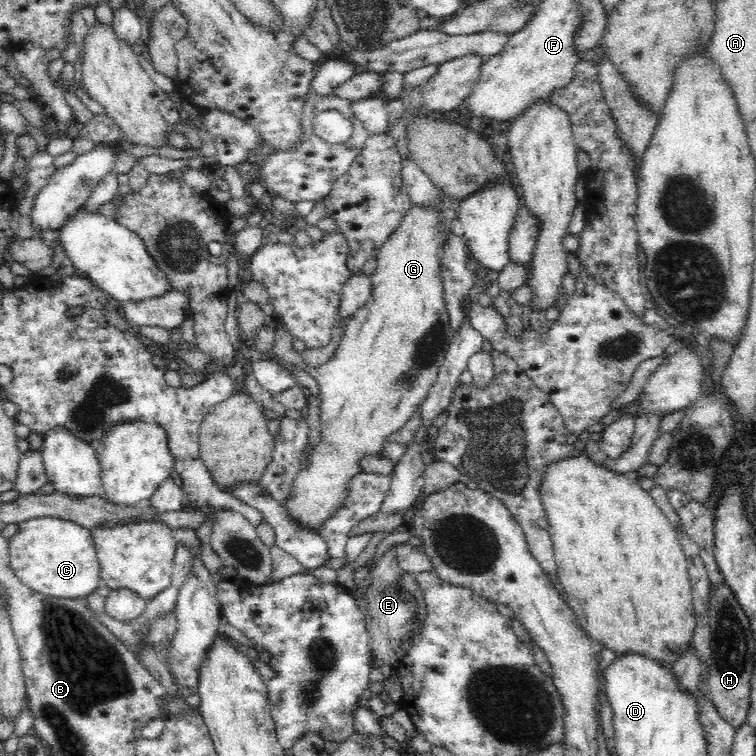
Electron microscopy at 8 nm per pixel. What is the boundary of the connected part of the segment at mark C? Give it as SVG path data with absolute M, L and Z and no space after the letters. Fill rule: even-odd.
M53 517L32 518L18 524L18 532L9 540L10 569L32 591L51 598L82 599L95 592L101 584L97 551L90 530L78 523Z

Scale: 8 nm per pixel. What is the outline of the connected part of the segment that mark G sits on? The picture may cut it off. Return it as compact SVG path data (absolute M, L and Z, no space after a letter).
M440 191L440 198L436 200L436 206L416 206L412 204L412 208L404 214L404 218L400 220L400 226L396 228L396 232L390 235L390 238L380 247L378 250L376 262L377 266L374 272L370 275L372 279L372 294L368 298L365 306L362 306L355 314L352 314L352 318L348 319L344 325L343 337L340 340L340 344L333 356L329 358L328 362L320 365L319 367L309 367L306 372L316 379L319 386L319 399L320 399L320 426L322 426L320 434L320 442L312 448L309 454L305 456L301 464L300 470L295 474L292 481L291 491L287 501L284 504L290 510L290 517L296 521L296 523L306 526L306 529L314 531L316 534L320 534L323 530L323 523L328 521L340 507L344 507L346 498L346 484L356 476L356 474L362 473L362 467L358 463L362 458L372 458L372 456L378 456L378 452L384 450L384 445L388 442L388 438L398 432L398 429L402 428L410 418L414 410L418 408L420 402L424 402L425 397L431 390L431 386L434 384L435 378L437 377L438 369L444 362L446 350L450 346L453 338L453 331L451 330L451 323L449 319L448 311L446 310L446 303L444 303L443 296L443 284L442 277L440 276L440 249L445 243L445 238L452 230L459 231L457 228L457 210L458 206L454 198L450 198L447 194Z

